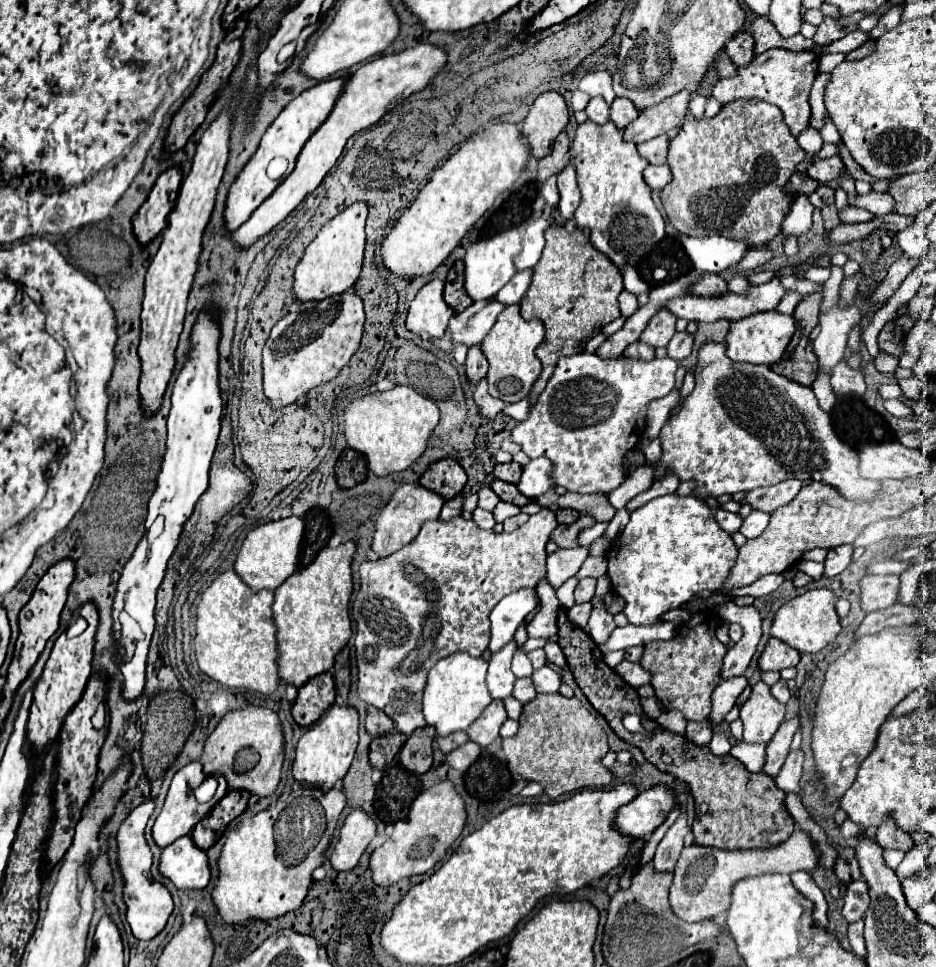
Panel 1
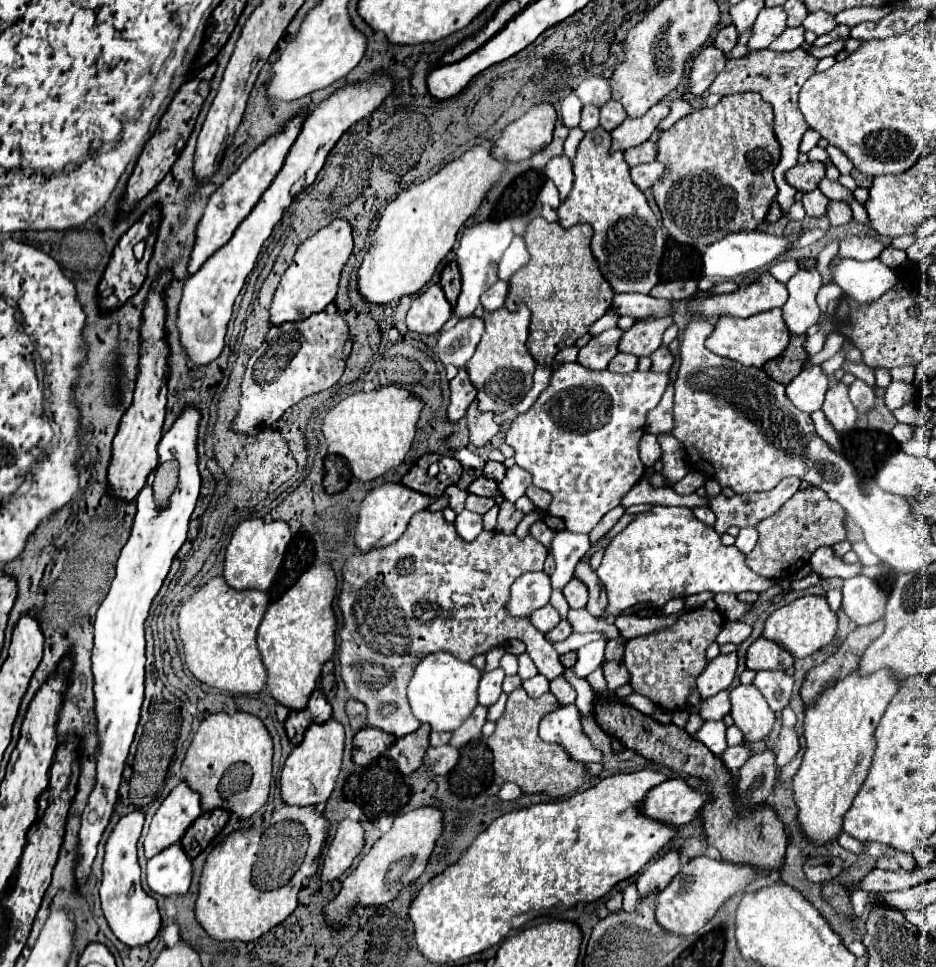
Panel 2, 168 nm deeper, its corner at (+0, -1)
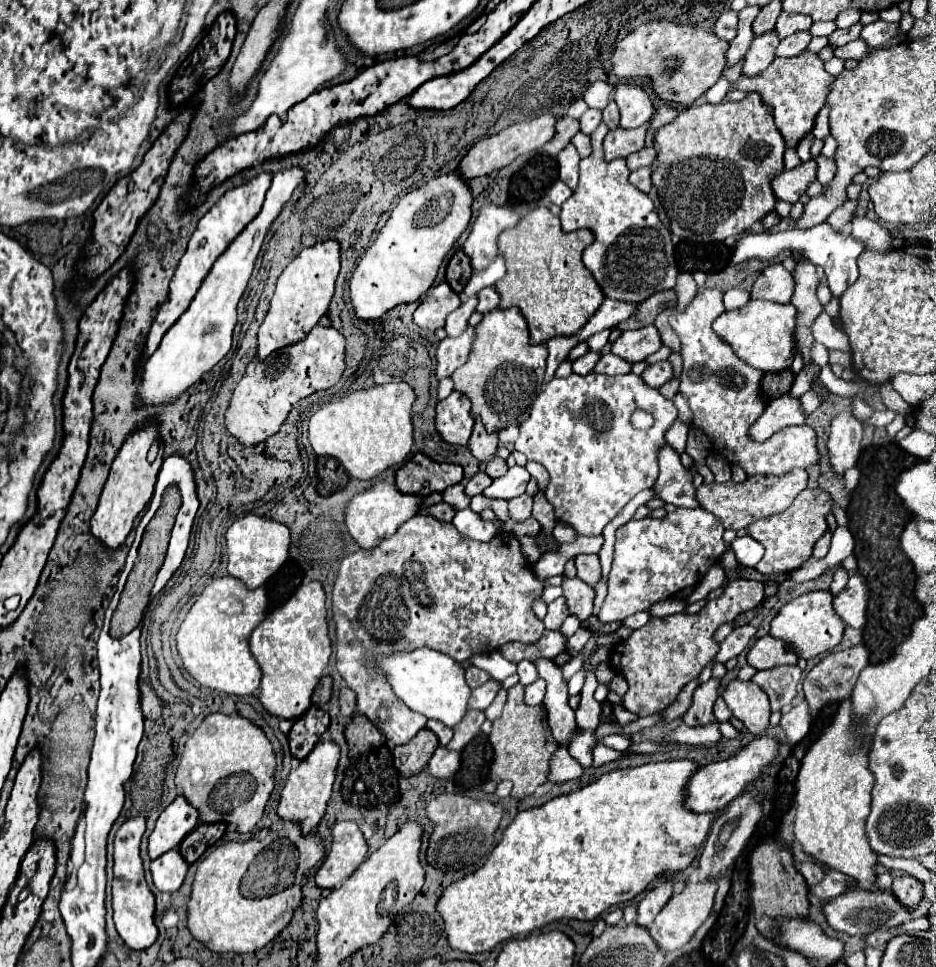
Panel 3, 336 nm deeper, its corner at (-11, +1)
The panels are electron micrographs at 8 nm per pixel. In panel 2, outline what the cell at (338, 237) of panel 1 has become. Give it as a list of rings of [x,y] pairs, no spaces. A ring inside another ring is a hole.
[[[333,220],[329,226],[307,238],[295,252],[293,262],[281,276],[281,282],[275,290],[271,302],[271,326],[281,326],[283,322],[297,322],[299,318],[309,318],[309,314],[323,312],[327,304],[335,300],[339,274],[353,252],[353,236],[351,226],[345,220]]]

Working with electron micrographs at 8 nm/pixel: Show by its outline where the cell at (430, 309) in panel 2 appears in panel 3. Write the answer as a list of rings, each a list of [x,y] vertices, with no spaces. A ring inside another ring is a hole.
[[[442,282],[422,298],[420,306],[414,312],[414,322],[424,330],[436,332],[444,326],[446,316],[454,312],[458,306],[460,298],[456,296],[456,292],[452,292],[448,282]]]

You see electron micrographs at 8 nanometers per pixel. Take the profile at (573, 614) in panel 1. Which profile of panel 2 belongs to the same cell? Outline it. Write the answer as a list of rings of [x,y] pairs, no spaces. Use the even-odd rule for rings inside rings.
[[[561,620],[553,630],[549,630],[549,634],[545,638],[549,638],[549,642],[553,644],[553,642],[565,640],[569,634],[571,634],[571,624],[567,620]]]

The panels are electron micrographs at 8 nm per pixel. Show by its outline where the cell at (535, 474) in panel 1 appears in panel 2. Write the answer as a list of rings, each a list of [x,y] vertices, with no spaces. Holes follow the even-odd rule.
[[[511,466],[511,468],[507,468],[505,478],[501,482],[497,482],[497,490],[507,502],[515,502],[517,498],[521,498],[525,494],[529,484],[531,484],[531,474],[519,466]]]

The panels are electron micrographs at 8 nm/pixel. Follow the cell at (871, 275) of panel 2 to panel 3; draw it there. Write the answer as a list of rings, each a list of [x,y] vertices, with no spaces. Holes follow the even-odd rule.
[[[828,222],[816,224],[812,228],[792,228],[786,232],[760,232],[760,234],[744,234],[742,238],[736,240],[734,248],[732,248],[732,256],[730,256],[730,266],[748,262],[748,260],[774,260],[778,254],[782,252],[796,252],[806,256],[812,264],[822,266],[824,274],[828,278],[828,286],[830,292],[834,296],[842,296],[842,292],[846,292],[848,286],[852,286],[858,280],[858,256],[862,254],[862,244],[858,240],[854,240],[850,234],[840,234],[836,230],[832,230],[832,226]]]

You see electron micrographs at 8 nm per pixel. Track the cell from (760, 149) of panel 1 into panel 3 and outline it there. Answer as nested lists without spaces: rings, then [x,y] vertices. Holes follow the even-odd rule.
[[[750,92],[744,100],[740,102],[720,102],[720,104],[694,104],[686,110],[682,110],[678,114],[678,118],[660,128],[656,132],[656,144],[658,144],[658,158],[656,158],[656,166],[654,166],[654,174],[652,174],[652,184],[658,188],[658,198],[666,210],[666,216],[670,218],[670,228],[674,234],[678,234],[680,238],[686,238],[686,240],[692,240],[692,242],[722,242],[730,236],[738,236],[742,232],[746,232],[754,222],[762,220],[770,210],[774,210],[776,206],[776,196],[774,196],[774,190],[772,190],[772,180],[784,172],[784,150],[786,150],[786,144],[784,144],[784,138],[782,134],[778,132],[778,128],[774,126],[774,116],[772,116],[772,108],[762,100],[762,96],[758,92]]]

